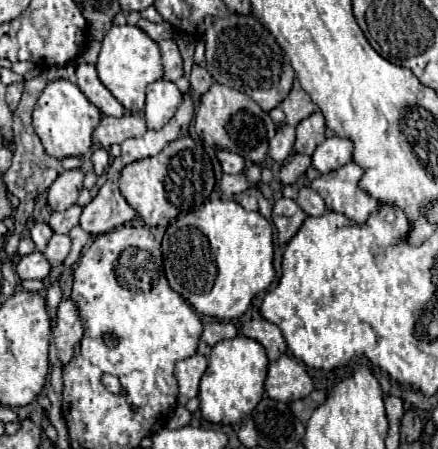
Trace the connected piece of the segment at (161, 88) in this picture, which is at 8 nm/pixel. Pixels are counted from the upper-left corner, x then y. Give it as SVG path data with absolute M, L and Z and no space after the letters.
M159 79L147 87L147 101L145 101L145 121L147 129L161 129L181 105L181 91L173 81Z

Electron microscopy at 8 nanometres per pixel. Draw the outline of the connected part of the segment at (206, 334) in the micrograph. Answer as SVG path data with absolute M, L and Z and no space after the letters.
M211 321L205 325L205 331L201 335L201 353L207 355L207 349L213 349L213 345L221 339L229 339L229 337L235 337L237 335L237 329L233 323L229 321Z

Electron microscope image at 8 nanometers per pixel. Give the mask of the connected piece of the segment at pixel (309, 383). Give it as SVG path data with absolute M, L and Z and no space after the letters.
M285 353L277 361L269 363L265 391L271 399L291 403L307 397L313 391L313 379L293 355Z

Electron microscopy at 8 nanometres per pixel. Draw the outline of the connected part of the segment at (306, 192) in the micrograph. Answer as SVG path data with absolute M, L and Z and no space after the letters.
M301 187L301 189L299 189L297 203L299 203L299 207L301 207L307 215L311 215L311 217L323 215L323 213L327 211L323 197L321 197L315 189L311 189L311 187Z

